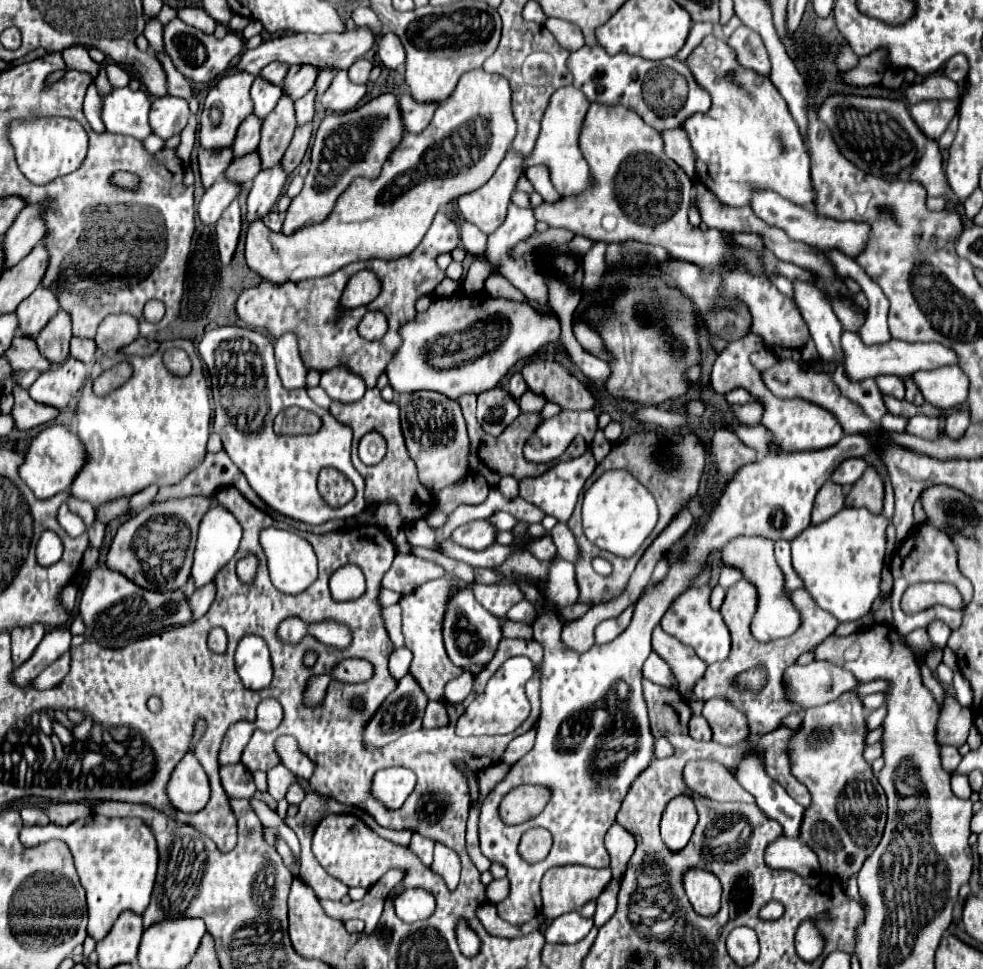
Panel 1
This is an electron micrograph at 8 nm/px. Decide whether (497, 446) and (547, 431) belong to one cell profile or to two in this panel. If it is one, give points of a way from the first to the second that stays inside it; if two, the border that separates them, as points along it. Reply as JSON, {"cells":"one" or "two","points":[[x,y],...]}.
{"cells":"two","points":[[541,421],[537,429],[527,439],[523,453],[525,459],[532,461],[534,464],[552,462]]}

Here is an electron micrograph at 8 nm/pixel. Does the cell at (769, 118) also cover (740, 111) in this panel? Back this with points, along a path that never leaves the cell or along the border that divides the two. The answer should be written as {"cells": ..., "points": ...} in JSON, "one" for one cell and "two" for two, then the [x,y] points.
{"cells":"one","points":[[738,128]]}

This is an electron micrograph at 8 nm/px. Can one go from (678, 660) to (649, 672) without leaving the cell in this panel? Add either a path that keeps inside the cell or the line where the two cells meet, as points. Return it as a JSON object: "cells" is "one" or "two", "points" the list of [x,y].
{"cells":"two","points":[[652,652],[657,653],[661,659],[664,659],[669,664],[678,683],[677,690]]}

